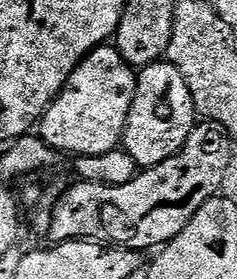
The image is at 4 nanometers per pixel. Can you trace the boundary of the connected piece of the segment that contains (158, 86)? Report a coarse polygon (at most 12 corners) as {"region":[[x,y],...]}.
{"region":[[148,64],[124,151],[144,170],[171,158],[198,120],[177,67]]}

